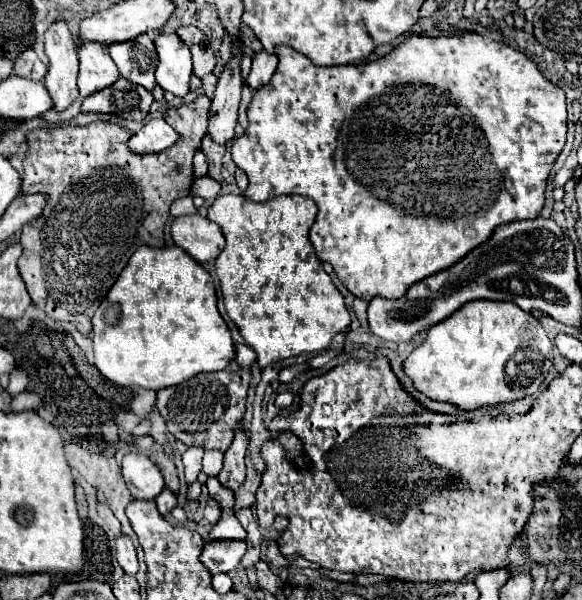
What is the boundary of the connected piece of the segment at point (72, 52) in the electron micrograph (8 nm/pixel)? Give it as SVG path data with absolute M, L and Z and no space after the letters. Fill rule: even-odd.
M56 20L44 34L44 52L50 60L44 84L52 94L54 110L66 110L76 98L78 46L64 20Z

